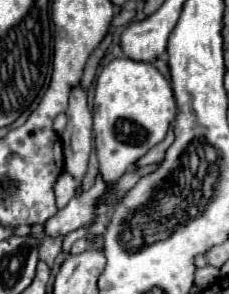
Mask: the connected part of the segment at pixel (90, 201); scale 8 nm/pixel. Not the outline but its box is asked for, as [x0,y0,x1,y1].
[45,177,107,237]

